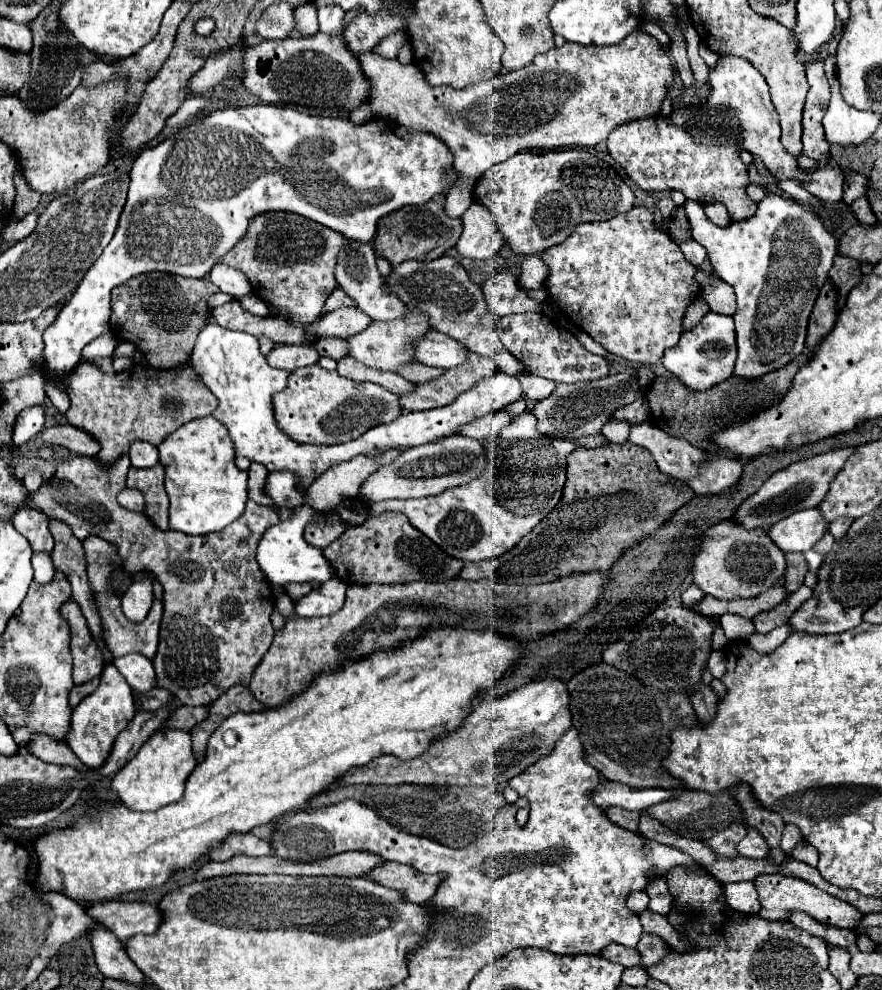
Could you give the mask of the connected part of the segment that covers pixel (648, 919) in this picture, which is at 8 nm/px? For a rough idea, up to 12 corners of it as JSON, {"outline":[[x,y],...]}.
{"outline":[[645,911],[639,915],[643,931],[659,935],[669,945],[675,929],[667,917]]}

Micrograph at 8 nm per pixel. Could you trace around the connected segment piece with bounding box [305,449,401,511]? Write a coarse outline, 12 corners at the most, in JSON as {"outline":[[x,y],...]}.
{"outline":[[401,450],[357,455],[319,475],[305,503],[331,511],[357,497],[371,467],[393,463]]}

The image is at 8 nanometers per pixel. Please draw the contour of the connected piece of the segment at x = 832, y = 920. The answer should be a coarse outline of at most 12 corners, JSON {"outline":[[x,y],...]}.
{"outline":[[759,875],[759,915],[787,921],[805,911],[821,923],[855,929],[853,905],[781,875]]}

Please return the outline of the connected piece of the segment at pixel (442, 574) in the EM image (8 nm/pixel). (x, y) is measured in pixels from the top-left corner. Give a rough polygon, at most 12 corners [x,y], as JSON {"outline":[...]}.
{"outline":[[403,513],[367,517],[323,549],[347,585],[447,581],[445,555]]}

